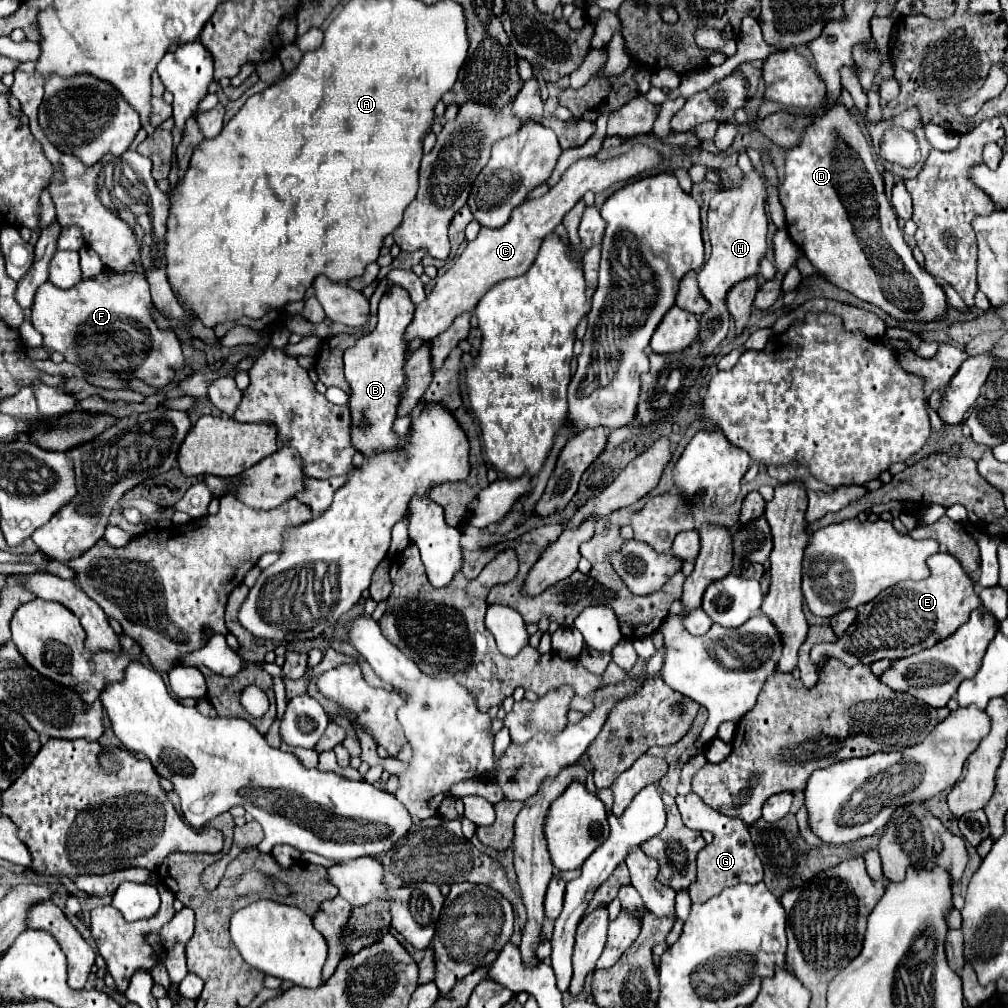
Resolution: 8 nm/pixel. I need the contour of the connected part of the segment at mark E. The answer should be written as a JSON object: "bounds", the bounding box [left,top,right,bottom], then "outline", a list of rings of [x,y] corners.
{"bounds":[811,553,985,667],"outline":[[[935,553],[927,559],[931,577],[923,581],[905,581],[879,593],[863,607],[857,621],[835,643],[819,643],[811,649],[811,659],[821,663],[821,657],[837,657],[847,667],[857,663],[869,665],[877,659],[901,659],[919,653],[943,639],[957,627],[967,623],[971,611],[985,611],[973,579],[963,571],[961,563],[949,553]]]}

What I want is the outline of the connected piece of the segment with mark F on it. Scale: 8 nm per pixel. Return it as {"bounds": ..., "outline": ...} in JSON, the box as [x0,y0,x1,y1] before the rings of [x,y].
{"bounds":[31,273,183,387],"outline":[[[107,273],[83,279],[71,289],[59,289],[51,281],[39,287],[33,307],[31,323],[43,335],[43,347],[59,351],[67,363],[77,365],[87,375],[99,377],[139,377],[151,387],[165,387],[179,373],[183,373],[181,343],[175,333],[157,329],[151,319],[151,295],[147,281],[139,273]]]}

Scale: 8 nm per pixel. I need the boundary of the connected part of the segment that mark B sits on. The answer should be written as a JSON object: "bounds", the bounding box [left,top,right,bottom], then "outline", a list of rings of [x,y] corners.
{"bounds":[345,285,415,457],"outline":[[[391,285],[379,301],[377,327],[345,351],[345,377],[351,385],[351,441],[363,457],[371,457],[377,451],[391,451],[399,447],[399,437],[391,431],[391,425],[395,421],[399,393],[405,387],[403,367],[407,361],[407,343],[403,341],[403,335],[413,319],[413,311],[415,305],[409,293],[403,287]]]}

